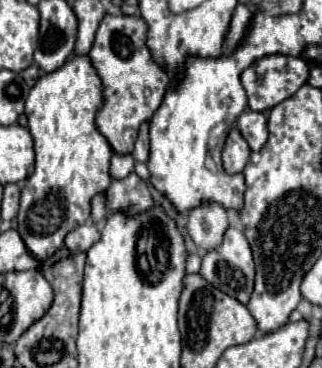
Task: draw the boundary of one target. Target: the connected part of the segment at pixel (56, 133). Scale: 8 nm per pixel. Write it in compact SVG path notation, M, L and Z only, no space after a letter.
M71 57L63 67L39 77L31 89L25 115L35 141L35 169L21 187L17 231L27 251L43 263L61 245L65 235L89 221L91 199L111 185L109 165L113 149L95 129L95 113L101 107L101 79L87 57Z

